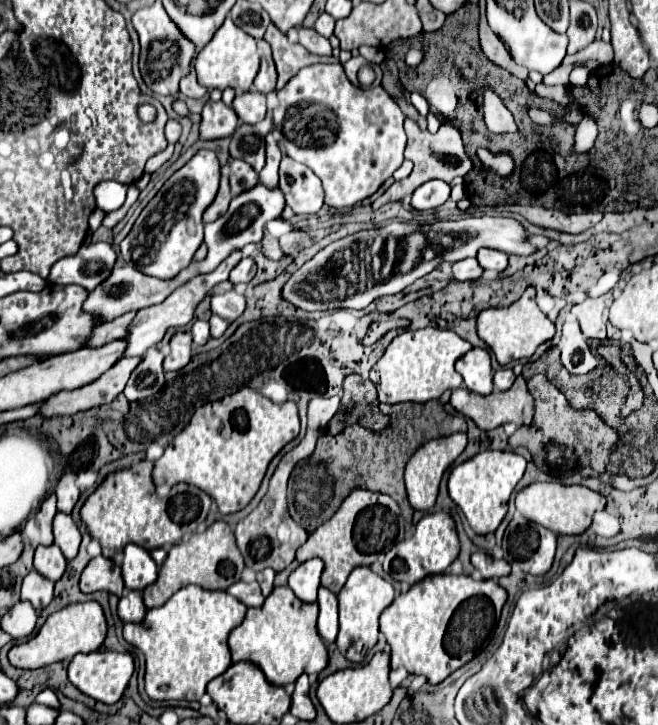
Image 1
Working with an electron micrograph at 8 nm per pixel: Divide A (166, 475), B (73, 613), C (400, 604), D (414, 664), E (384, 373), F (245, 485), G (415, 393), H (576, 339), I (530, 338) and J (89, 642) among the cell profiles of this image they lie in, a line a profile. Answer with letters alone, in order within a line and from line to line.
A F
B J
C D
E G
H
I

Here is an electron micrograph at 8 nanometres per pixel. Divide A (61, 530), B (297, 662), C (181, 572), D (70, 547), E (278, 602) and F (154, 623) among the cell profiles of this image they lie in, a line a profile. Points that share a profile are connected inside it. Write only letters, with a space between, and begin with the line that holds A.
A D
B E
C
F

